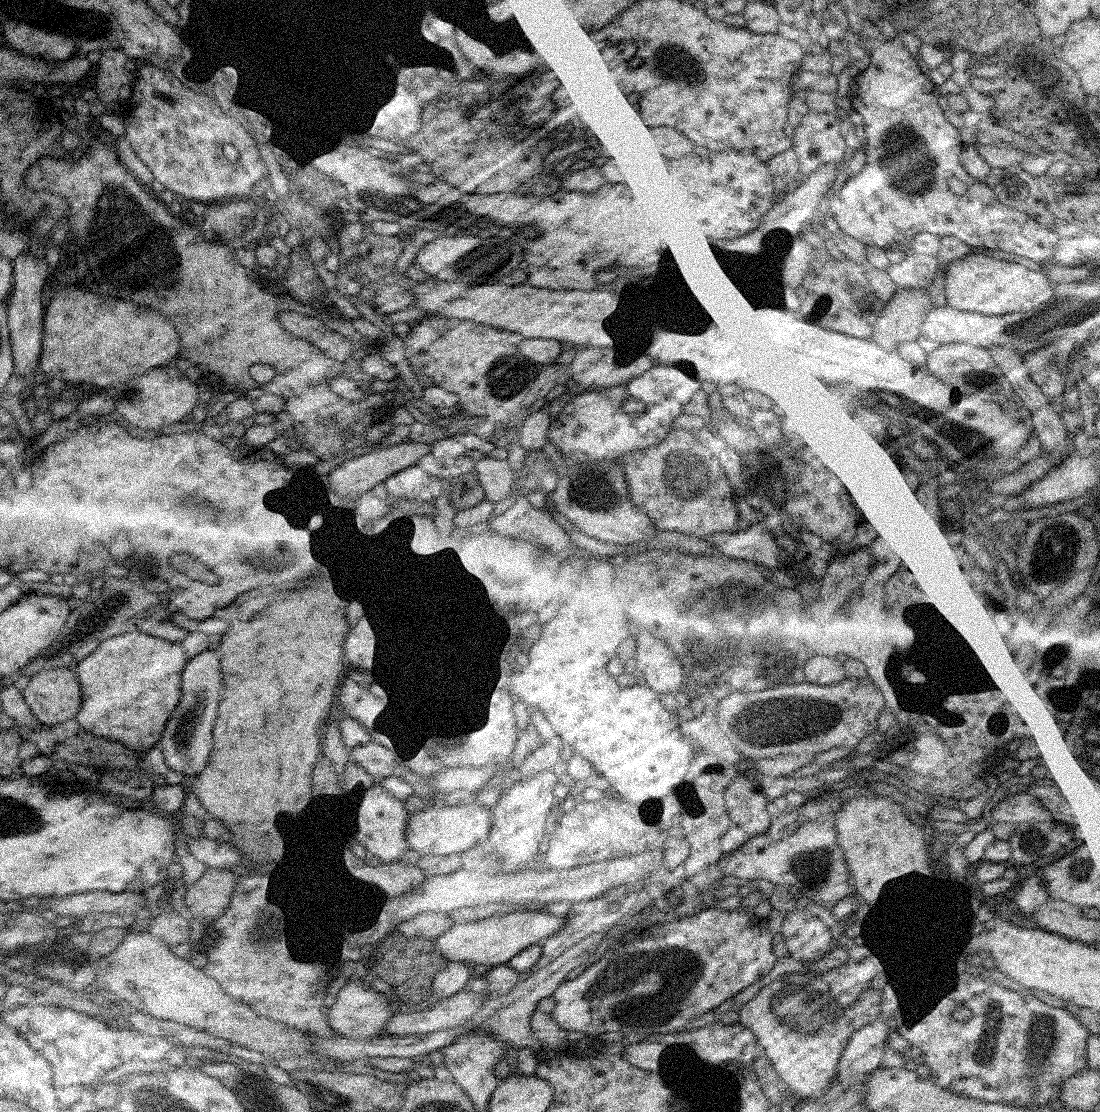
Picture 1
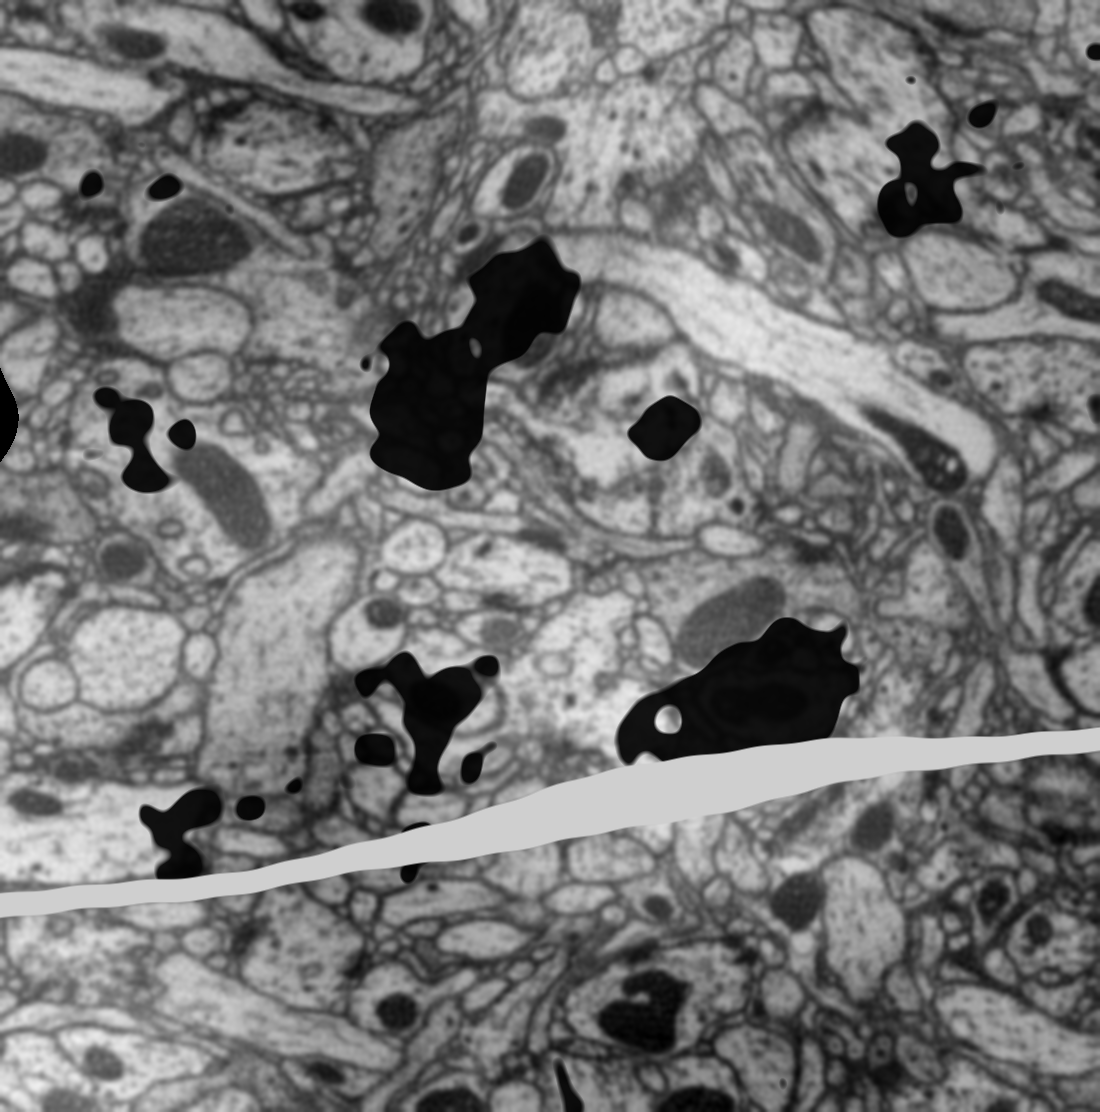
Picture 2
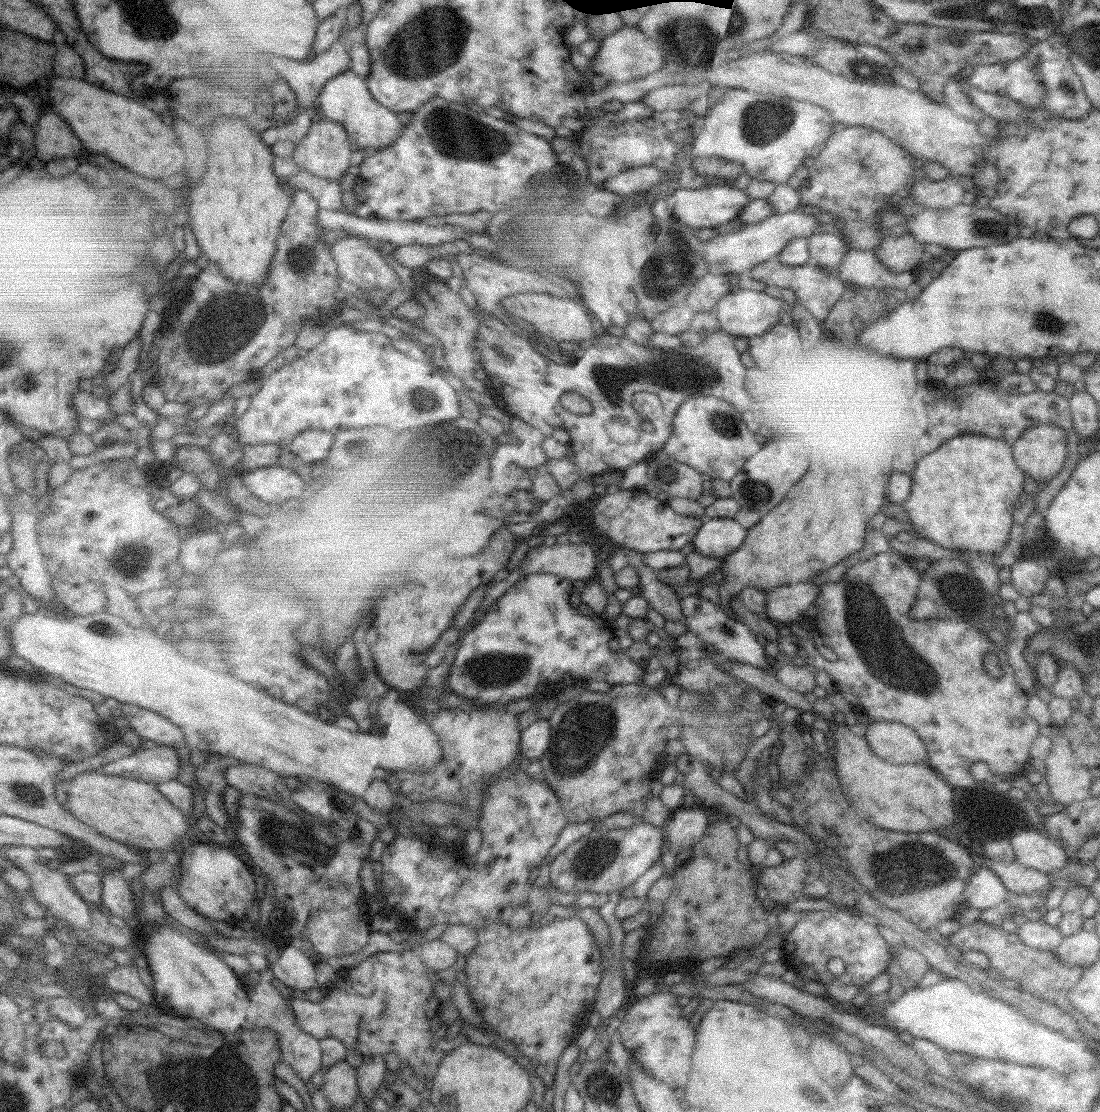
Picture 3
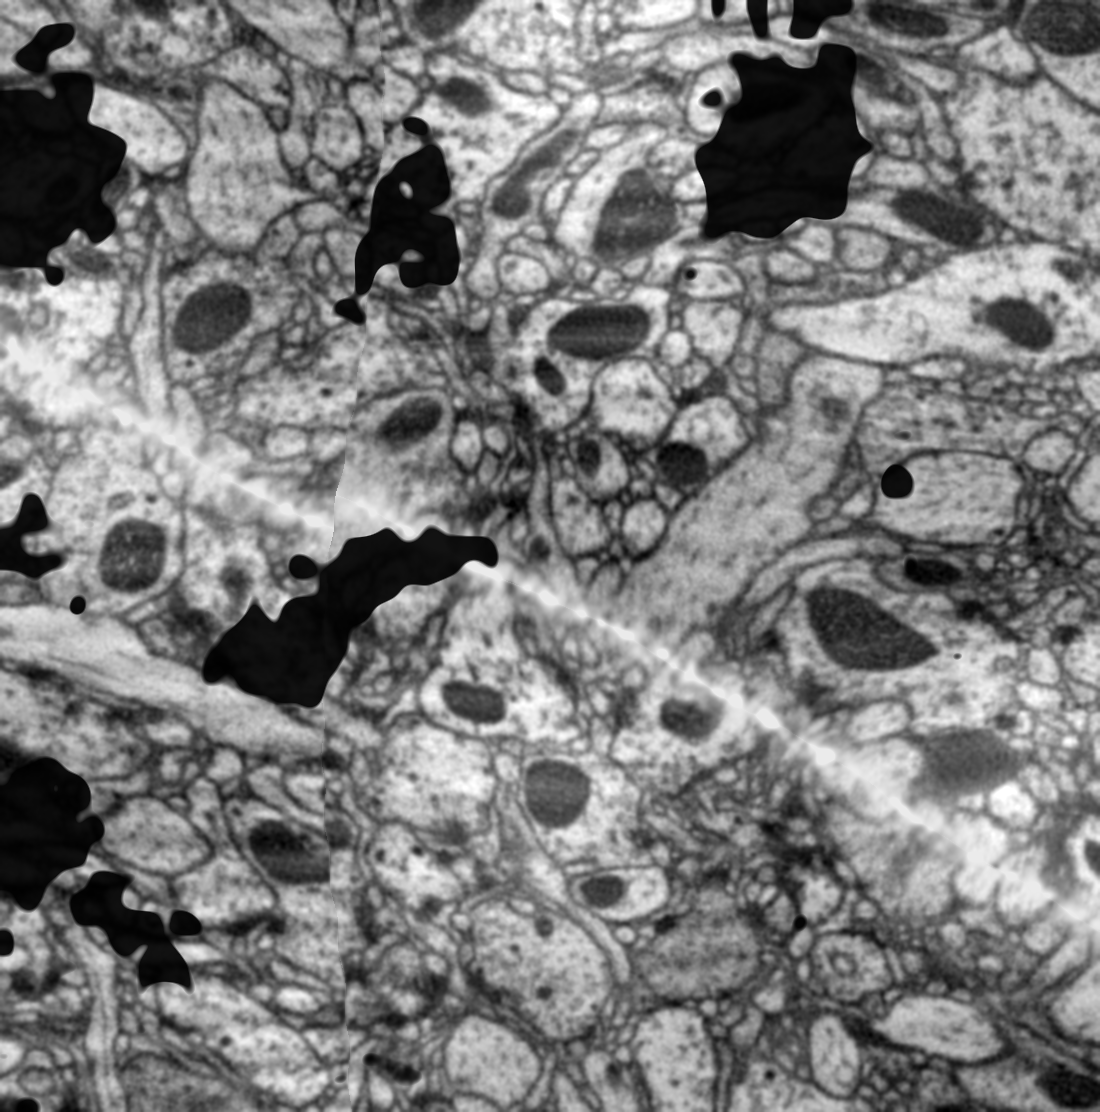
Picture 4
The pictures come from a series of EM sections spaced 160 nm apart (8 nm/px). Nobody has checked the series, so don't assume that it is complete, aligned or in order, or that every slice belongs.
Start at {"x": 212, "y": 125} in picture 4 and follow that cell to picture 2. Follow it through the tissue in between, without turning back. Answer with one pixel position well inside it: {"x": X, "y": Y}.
{"x": 864, "y": 931}

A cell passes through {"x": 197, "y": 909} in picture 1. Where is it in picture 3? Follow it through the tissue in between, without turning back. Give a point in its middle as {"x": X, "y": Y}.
{"x": 901, "y": 252}

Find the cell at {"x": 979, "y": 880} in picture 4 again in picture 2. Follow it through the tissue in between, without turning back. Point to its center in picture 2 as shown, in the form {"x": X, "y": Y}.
{"x": 92, "y": 250}

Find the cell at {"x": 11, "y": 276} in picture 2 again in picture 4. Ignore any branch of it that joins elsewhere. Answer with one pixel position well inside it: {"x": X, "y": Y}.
{"x": 1011, "y": 802}

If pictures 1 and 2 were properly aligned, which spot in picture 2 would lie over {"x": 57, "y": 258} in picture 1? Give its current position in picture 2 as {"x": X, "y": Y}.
{"x": 120, "y": 253}

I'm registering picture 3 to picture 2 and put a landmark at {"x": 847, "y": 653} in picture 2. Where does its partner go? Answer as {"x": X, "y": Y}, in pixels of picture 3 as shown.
{"x": 256, "y": 462}

